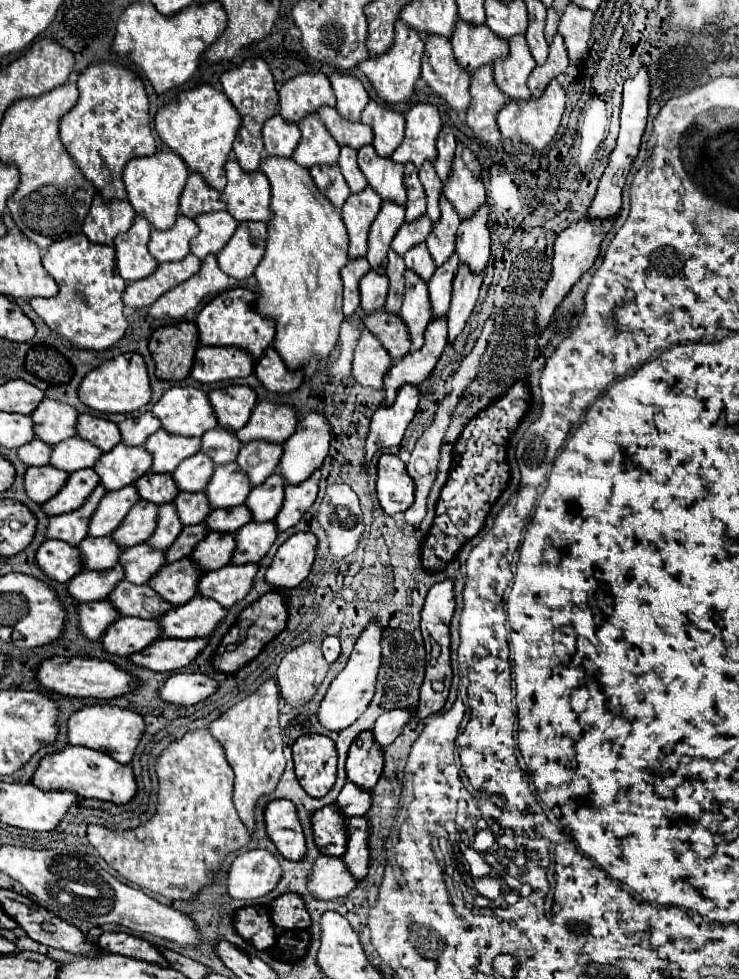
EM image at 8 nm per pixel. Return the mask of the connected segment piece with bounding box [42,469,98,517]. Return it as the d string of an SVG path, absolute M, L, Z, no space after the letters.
M92 469L74 471L68 475L64 487L50 501L42 505L42 511L48 517L60 515L66 511L74 511L86 501L86 497L92 493L96 485L98 485L98 475Z

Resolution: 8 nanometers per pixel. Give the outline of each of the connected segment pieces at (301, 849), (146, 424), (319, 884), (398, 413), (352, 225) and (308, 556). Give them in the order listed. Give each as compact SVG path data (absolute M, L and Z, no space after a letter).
M270 801L264 809L264 823L270 841L284 859L298 861L306 853L306 841L298 823L296 807L290 801Z
M144 413L140 417L118 423L118 429L122 433L122 443L128 447L136 447L142 445L146 437L150 437L160 429L160 421L152 413Z
M320 855L312 865L306 887L314 899L328 901L348 895L356 887L356 883L358 881L354 881L350 871L346 871L340 857Z
M404 385L392 407L378 407L372 415L370 433L366 437L366 461L382 447L400 445L408 423L412 421L418 407L418 387Z
M366 187L362 193L350 195L342 207L342 219L350 235L350 259L366 257L368 253L368 231L372 221L380 211L382 199L378 199L372 187Z
M296 533L274 555L272 565L266 569L266 583L276 589L298 587L310 573L314 563L316 537L312 533Z

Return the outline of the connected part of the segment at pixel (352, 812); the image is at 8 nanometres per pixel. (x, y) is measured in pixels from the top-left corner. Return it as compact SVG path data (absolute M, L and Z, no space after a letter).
M346 783L334 803L344 817L360 817L370 809L370 791L362 791L354 783Z

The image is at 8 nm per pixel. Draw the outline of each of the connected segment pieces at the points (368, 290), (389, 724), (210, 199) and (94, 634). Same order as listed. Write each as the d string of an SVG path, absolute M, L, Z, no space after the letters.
M370 271L360 281L360 297L362 297L362 311L366 315L380 311L386 303L388 295L388 279L386 275L378 275L376 271Z
M394 709L390 713L380 715L374 723L374 729L372 729L376 743L380 747L388 747L400 735L400 731L408 719L410 719L410 713L404 709Z
M190 173L186 187L180 195L180 211L194 219L200 213L208 211L224 211L226 203L220 201L220 193L212 187L208 187L198 173Z
M94 601L94 603L80 603L78 605L78 631L80 635L98 641L102 631L118 617L110 601Z

